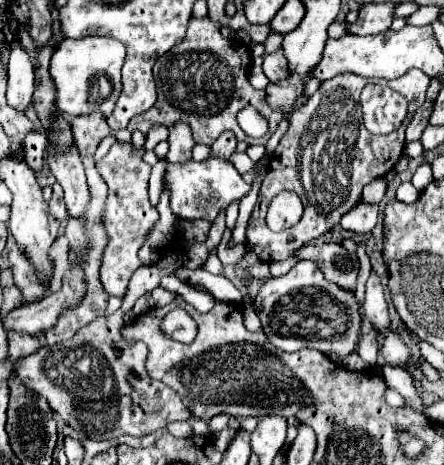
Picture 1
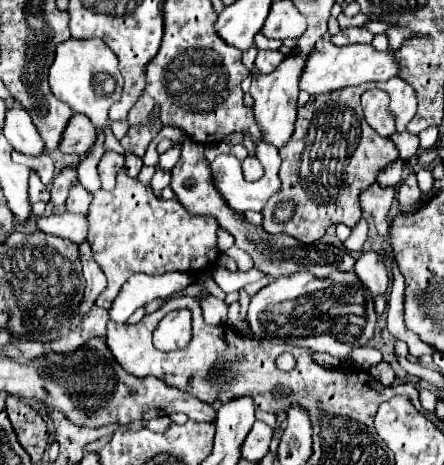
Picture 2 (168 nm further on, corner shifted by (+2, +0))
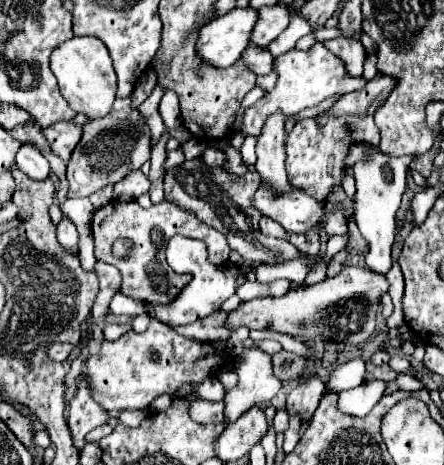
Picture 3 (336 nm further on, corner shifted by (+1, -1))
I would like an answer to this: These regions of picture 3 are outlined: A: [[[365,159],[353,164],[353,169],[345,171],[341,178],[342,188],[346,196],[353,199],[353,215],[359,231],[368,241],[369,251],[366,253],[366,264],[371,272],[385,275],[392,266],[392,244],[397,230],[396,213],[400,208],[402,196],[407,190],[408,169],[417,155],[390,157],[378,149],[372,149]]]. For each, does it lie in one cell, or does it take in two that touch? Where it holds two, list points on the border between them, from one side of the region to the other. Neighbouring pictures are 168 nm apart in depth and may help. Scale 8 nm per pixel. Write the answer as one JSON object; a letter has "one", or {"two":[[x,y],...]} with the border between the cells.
{"A":{"two":[[352,170],[355,187],[353,198]]}}

